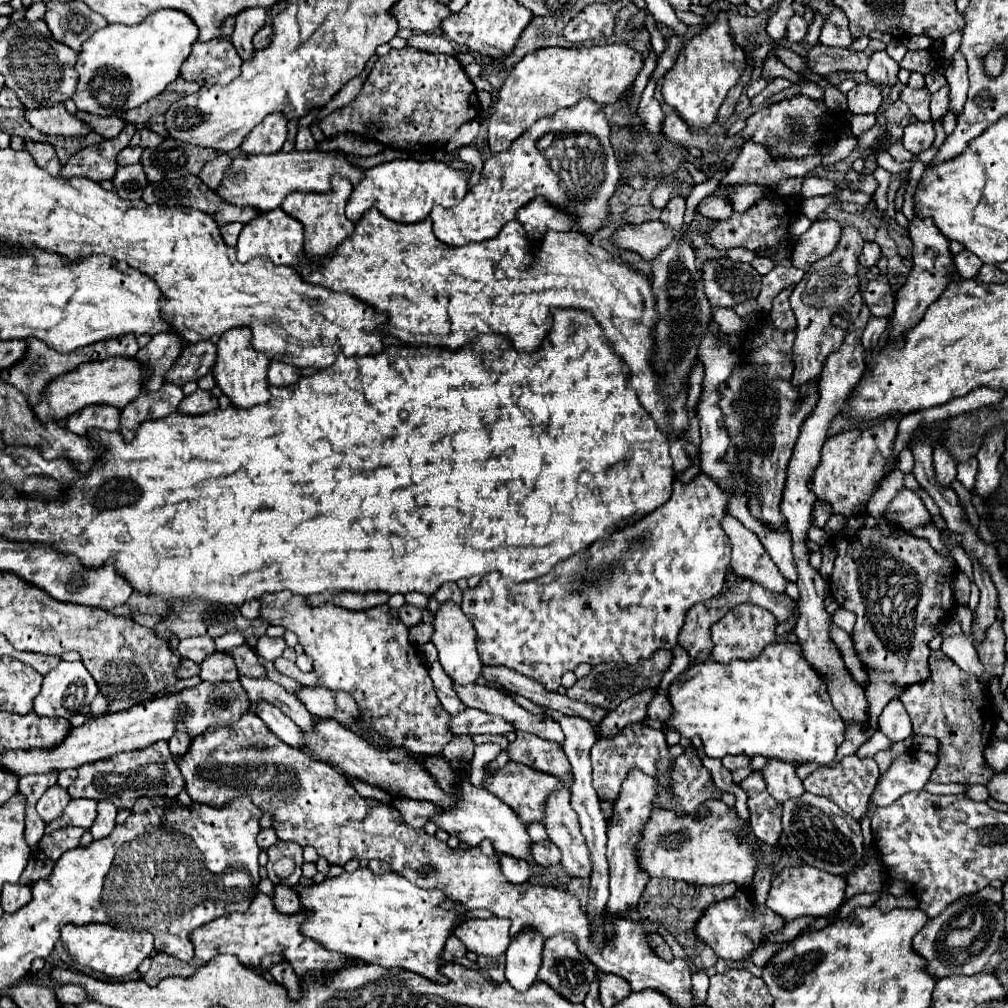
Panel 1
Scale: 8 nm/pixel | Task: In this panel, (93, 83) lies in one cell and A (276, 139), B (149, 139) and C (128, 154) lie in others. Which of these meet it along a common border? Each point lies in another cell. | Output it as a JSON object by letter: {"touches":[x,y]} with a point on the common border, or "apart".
{"A":"apart","B":"apart","C":"apart"}

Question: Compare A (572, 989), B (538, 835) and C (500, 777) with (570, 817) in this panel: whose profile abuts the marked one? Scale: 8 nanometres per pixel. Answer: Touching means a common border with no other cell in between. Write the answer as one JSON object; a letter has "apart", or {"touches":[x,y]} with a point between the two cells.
{"A":"apart","B":{"touches":[545,830]},"C":{"touches":[549,797]}}

